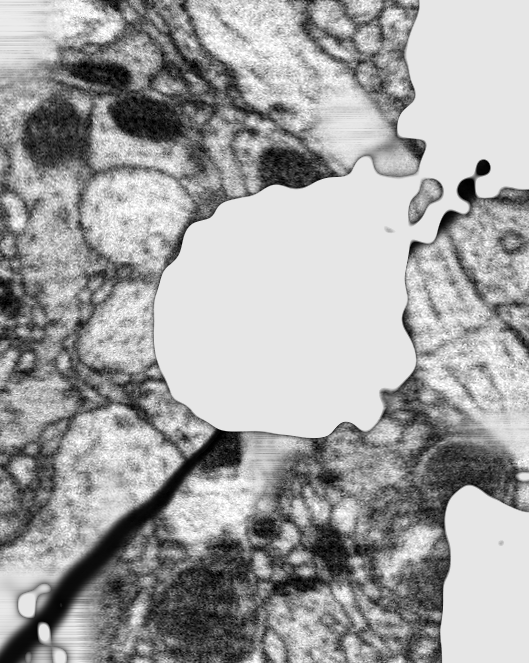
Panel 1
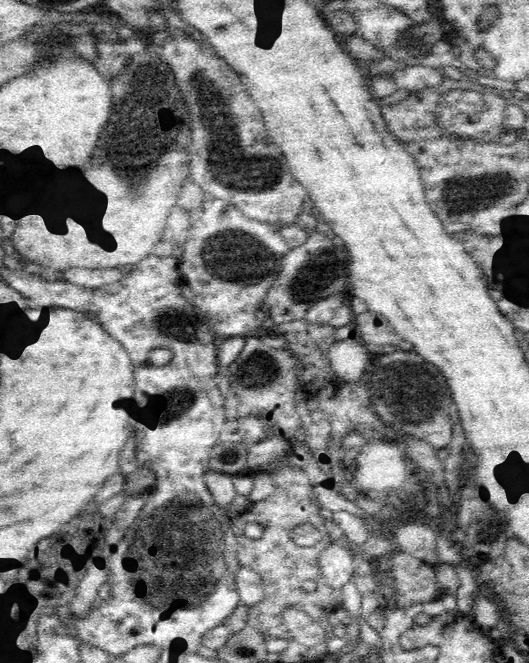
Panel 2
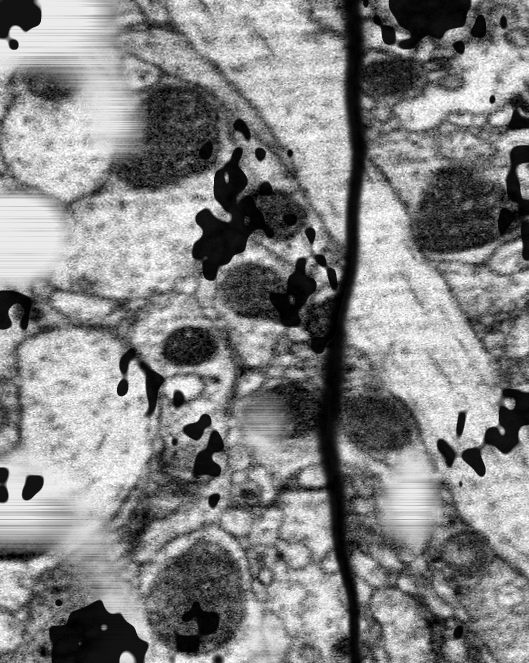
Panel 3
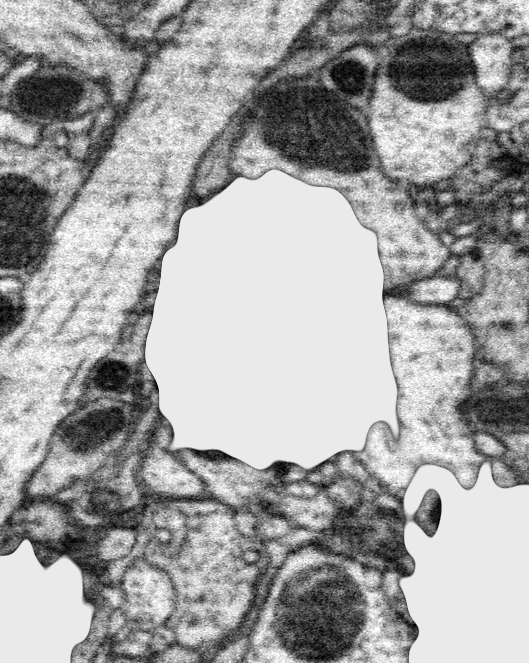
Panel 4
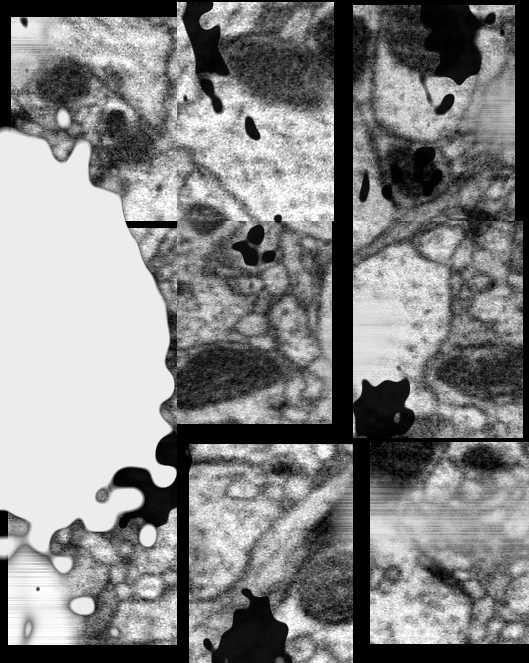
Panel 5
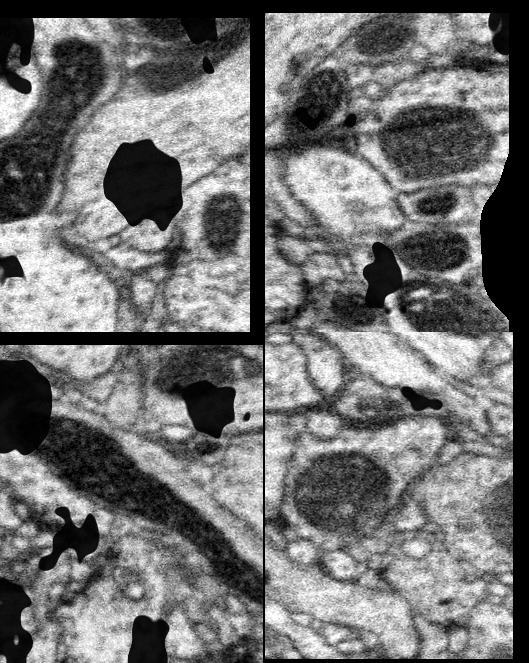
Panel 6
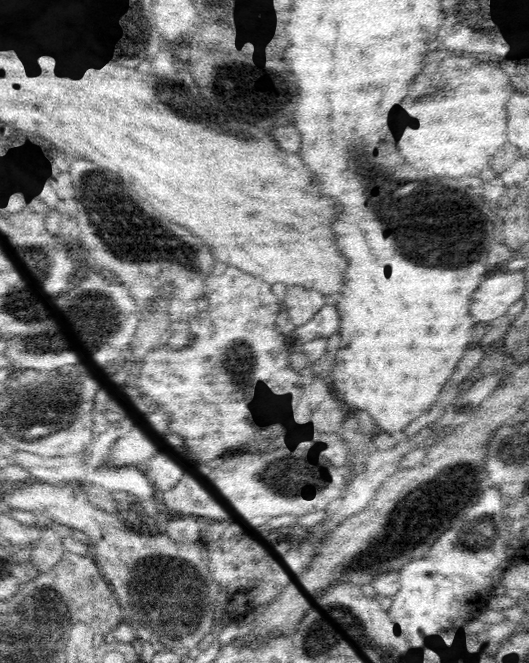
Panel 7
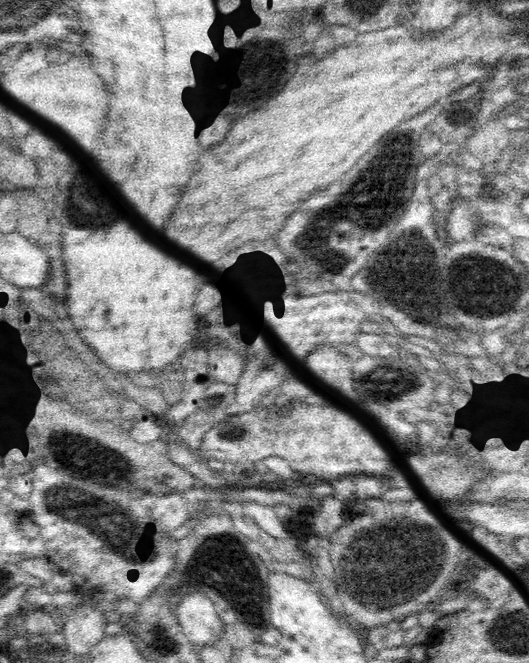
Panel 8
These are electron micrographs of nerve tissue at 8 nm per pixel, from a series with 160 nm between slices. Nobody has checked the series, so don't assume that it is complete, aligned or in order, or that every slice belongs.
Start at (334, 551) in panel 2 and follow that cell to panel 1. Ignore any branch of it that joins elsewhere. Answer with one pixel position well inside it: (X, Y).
(363, 661)

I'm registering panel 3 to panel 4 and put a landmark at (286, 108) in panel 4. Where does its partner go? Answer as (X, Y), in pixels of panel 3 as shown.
(205, 104)

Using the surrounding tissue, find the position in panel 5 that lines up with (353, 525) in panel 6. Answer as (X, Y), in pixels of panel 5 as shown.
(129, 549)

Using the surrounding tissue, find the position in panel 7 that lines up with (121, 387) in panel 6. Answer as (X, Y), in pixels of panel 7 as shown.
(362, 460)

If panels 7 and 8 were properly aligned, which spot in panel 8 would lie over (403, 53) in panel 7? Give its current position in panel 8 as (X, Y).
(109, 31)

